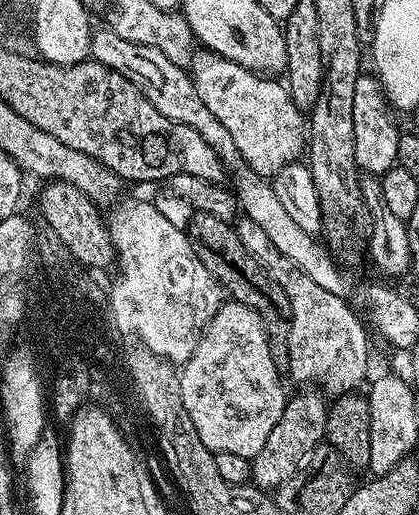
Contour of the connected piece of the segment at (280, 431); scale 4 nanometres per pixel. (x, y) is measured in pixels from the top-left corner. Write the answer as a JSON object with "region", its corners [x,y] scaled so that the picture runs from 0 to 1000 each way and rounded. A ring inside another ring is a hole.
{"region":[[[711,761],[685,779],[668,816],[659,816],[659,831],[649,831],[649,847],[640,847],[640,862],[621,870],[621,878],[597,901],[597,924],[604,942],[637,955],[661,953],[697,924],[706,924],[714,909],[735,895],[757,866],[771,864],[778,849],[778,798],[783,781],[759,761]]]}

